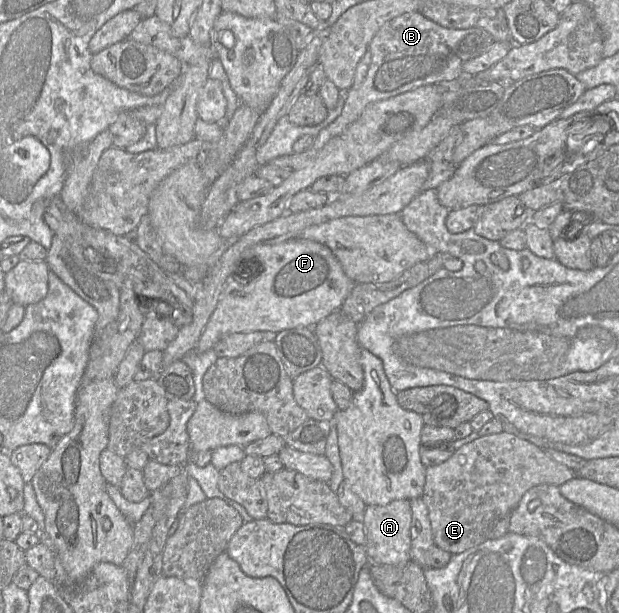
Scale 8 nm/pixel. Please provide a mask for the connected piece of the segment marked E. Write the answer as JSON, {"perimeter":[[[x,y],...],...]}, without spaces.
{"perimeter":[[[506,432],[479,437],[458,448],[443,463],[425,468],[421,499],[427,506],[434,545],[451,555],[477,546],[489,539],[494,526],[510,515],[529,489],[542,484],[560,486],[575,477],[575,471],[554,461],[545,450],[527,440]]]}

